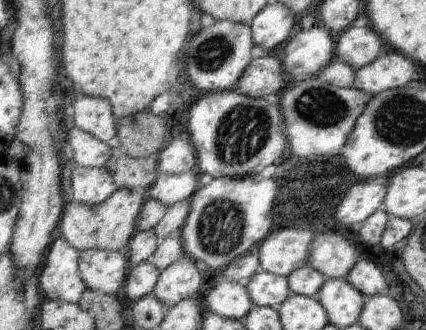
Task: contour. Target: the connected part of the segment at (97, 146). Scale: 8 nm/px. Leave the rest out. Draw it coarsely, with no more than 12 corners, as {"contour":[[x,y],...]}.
{"contour":[[74,126],[64,140],[84,168],[103,168],[111,145]]}

